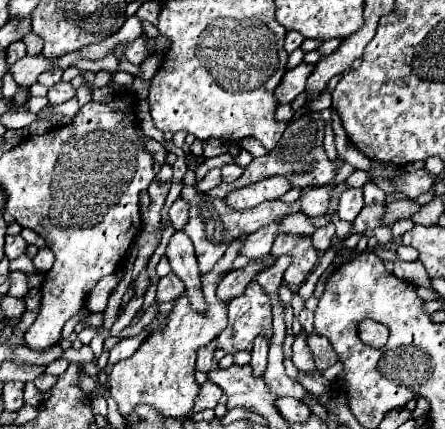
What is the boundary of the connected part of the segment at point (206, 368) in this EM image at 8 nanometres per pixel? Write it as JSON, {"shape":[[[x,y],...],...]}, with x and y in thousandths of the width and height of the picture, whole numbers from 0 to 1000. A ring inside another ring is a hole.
{"shape":[[[472,797],[467,807],[445,816],[445,839],[440,839],[440,862],[445,867],[472,867],[472,862],[490,862],[490,844],[481,839],[476,821],[485,811],[485,797]]]}

